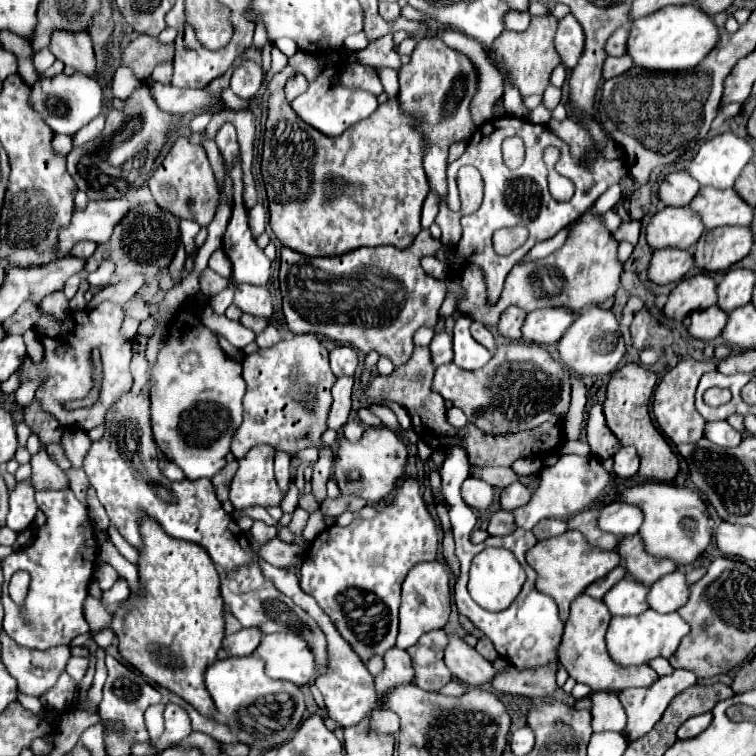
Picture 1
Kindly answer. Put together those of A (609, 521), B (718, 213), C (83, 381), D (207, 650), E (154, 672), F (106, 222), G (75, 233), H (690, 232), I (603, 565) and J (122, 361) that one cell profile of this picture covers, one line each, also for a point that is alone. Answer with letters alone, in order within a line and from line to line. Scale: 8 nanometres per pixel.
A
B
C J
D E
F G
H
I

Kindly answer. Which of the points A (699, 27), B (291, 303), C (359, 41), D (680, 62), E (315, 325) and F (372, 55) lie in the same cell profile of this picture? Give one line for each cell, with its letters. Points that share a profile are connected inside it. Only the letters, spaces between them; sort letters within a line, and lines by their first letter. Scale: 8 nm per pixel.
A D
B E
C
F

